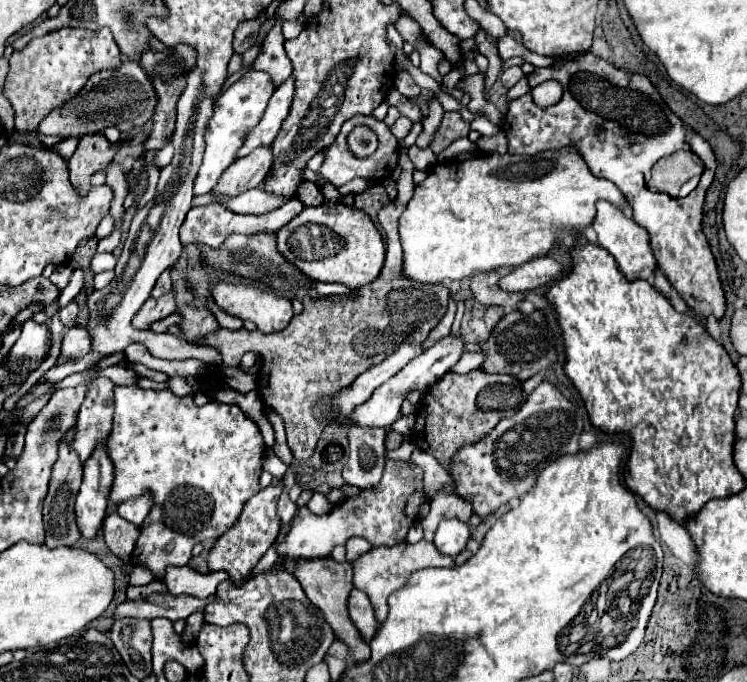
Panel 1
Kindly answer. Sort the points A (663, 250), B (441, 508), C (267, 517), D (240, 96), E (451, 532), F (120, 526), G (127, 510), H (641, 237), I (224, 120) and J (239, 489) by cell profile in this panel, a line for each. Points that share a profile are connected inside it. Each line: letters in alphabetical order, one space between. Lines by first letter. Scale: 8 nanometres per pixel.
A
B
C
D I
E
F
G
H
J

